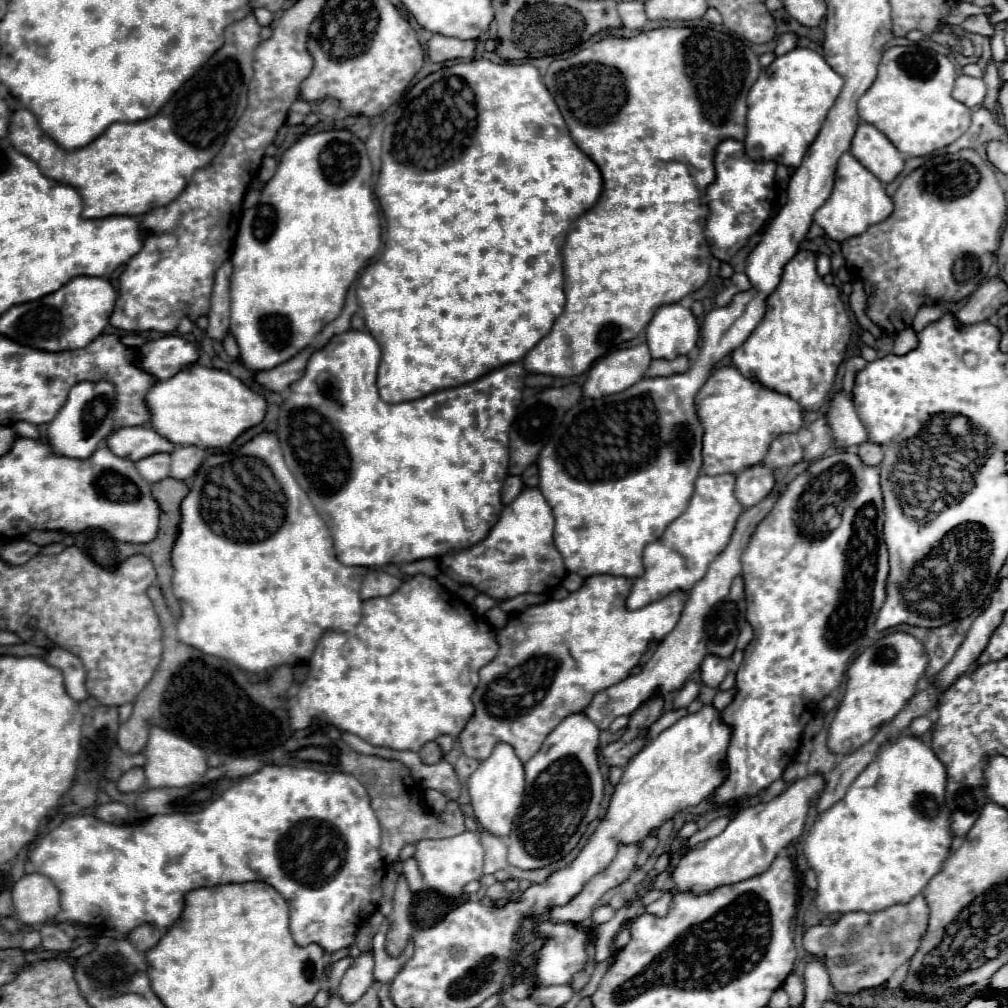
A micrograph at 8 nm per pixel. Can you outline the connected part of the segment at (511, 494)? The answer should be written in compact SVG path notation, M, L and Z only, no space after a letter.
M507 476L505 484L503 484L503 504L513 502L521 490L523 490L521 476Z

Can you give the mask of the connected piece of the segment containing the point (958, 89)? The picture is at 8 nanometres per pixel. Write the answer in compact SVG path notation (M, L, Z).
M959 74L953 86L953 98L969 108L977 108L983 104L985 98L985 82L981 78Z

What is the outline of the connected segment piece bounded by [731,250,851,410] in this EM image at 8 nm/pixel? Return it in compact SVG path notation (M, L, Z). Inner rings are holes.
M801 250L795 258L785 266L781 284L767 300L767 312L753 334L745 340L743 346L733 350L733 366L739 368L743 376L759 380L767 388L787 394L789 398L797 400L803 410L819 410L823 408L837 374L839 364L845 358L845 348L851 338L851 324L849 316L841 304L839 288L833 284L825 284L823 278L817 274L815 268L815 254L811 250Z

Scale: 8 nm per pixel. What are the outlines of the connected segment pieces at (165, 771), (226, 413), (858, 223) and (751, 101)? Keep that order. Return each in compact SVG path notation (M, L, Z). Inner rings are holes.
M151 728L149 740L145 750L141 752L145 756L145 776L149 788L171 788L171 786L189 786L199 782L199 778L207 772L207 756L203 748L197 748L193 742L171 734L161 728Z
M187 366L169 380L157 382L149 394L151 426L175 444L193 444L203 450L221 450L231 446L245 430L263 422L267 400L225 370Z
M849 152L839 158L835 188L829 200L815 212L815 222L825 230L825 234L837 242L863 234L869 226L883 222L893 210L893 202L887 196L883 184Z
M795 48L777 56L767 68L761 70L757 82L747 94L747 154L753 160L777 160L789 168L797 168L803 154L819 134L841 88L843 78L813 50Z

